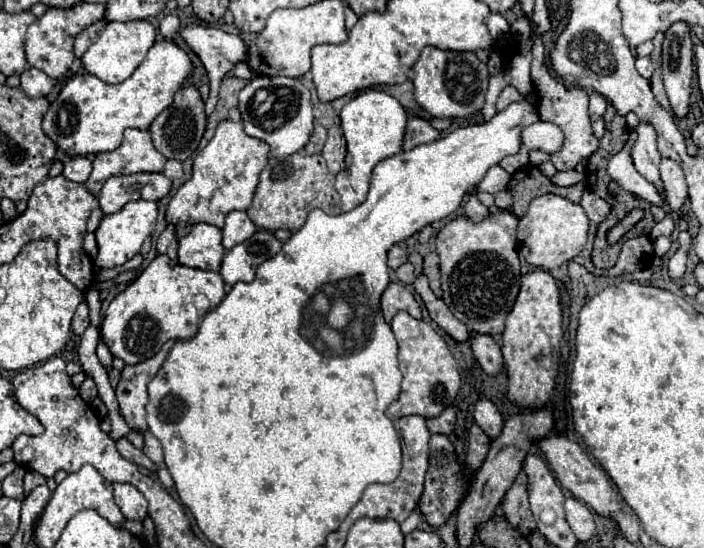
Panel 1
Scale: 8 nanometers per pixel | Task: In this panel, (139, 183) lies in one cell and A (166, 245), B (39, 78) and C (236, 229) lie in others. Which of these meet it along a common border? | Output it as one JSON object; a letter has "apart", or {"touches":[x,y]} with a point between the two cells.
{"A":"apart","B":"apart","C":"apart"}

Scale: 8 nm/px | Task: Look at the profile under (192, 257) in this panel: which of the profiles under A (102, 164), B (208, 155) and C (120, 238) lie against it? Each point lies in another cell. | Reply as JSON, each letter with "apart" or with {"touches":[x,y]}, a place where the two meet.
{"A":"apart","B":{"touches":[200,223]},"C":"apart"}

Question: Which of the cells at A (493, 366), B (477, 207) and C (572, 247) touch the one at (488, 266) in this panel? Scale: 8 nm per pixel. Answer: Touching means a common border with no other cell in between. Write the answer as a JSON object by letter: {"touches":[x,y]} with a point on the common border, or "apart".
{"A":{"touches":[486,334]},"B":{"touches":[475,221]},"C":{"touches":[516,236]}}

